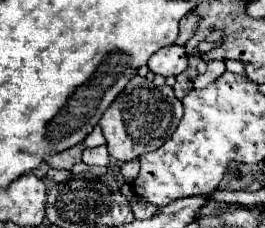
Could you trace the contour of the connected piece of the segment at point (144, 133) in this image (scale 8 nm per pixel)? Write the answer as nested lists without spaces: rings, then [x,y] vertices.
[[[134,76],[126,88],[116,96],[112,106],[104,112],[100,126],[106,136],[108,152],[120,160],[136,160],[142,154],[158,150],[176,130],[178,122],[182,120],[182,102],[174,96],[174,90],[170,86],[156,88],[150,80]]]

